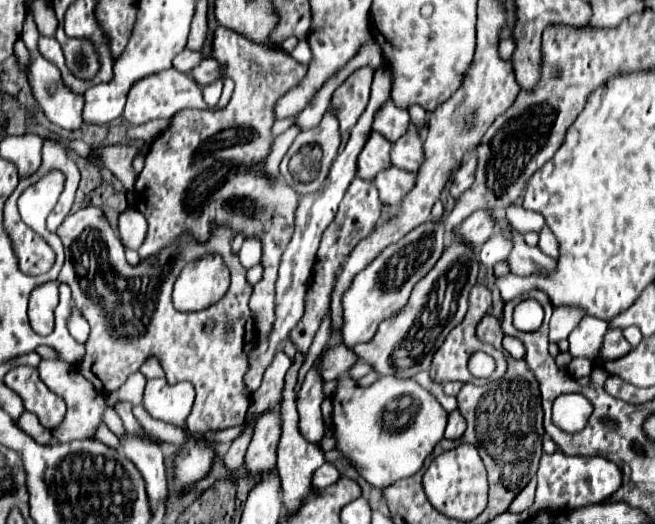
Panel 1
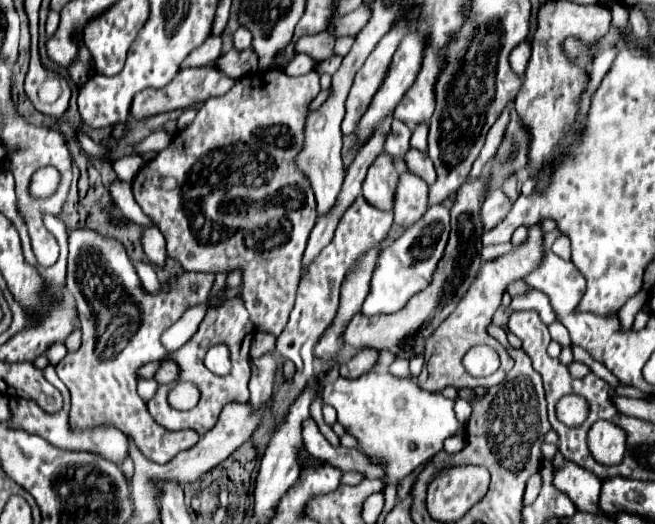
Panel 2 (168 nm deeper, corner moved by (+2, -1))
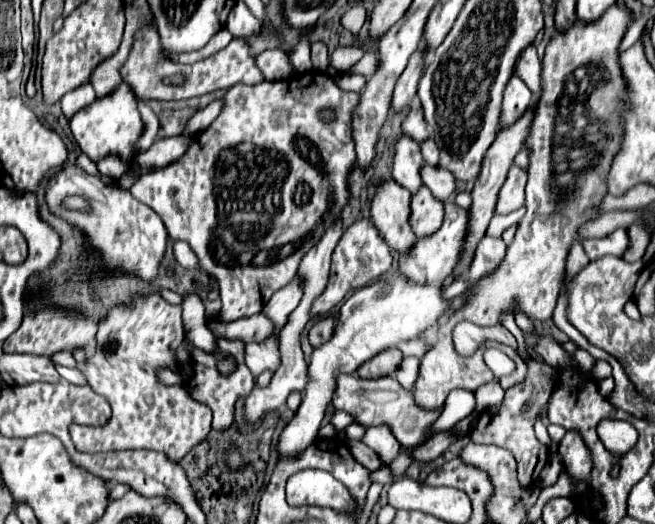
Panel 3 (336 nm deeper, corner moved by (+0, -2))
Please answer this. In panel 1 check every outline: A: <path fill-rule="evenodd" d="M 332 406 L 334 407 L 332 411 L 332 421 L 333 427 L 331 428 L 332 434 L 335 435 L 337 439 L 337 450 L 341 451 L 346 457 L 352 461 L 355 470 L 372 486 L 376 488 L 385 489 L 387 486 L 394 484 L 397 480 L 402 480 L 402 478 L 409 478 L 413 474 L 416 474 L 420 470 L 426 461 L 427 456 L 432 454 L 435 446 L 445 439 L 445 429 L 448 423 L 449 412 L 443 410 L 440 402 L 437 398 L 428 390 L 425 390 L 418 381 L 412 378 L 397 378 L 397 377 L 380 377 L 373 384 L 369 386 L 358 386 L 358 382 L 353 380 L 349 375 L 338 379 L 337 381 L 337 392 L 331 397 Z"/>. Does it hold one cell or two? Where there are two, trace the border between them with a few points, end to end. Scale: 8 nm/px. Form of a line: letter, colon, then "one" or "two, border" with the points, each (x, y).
A: one

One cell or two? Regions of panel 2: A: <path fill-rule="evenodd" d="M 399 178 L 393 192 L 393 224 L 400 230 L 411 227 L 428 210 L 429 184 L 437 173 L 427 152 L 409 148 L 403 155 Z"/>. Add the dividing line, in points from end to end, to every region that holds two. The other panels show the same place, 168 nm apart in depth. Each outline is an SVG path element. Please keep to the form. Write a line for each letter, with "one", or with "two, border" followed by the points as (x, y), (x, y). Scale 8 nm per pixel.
A: two, border (402, 168), (420, 176), (428, 184)

